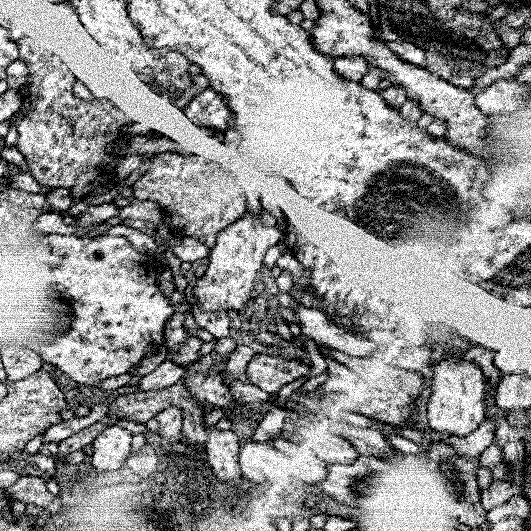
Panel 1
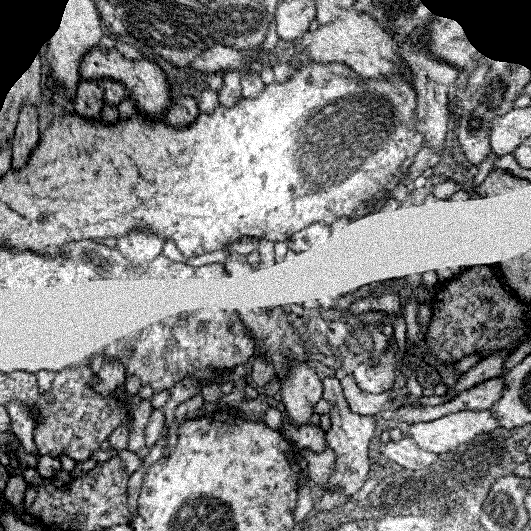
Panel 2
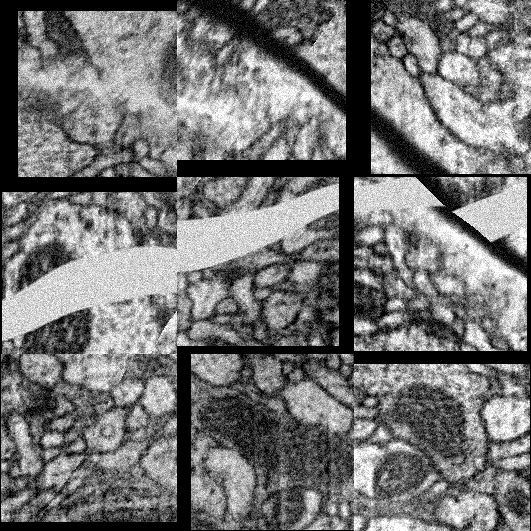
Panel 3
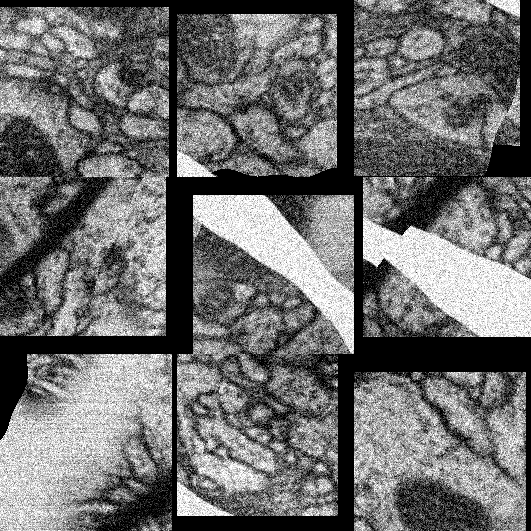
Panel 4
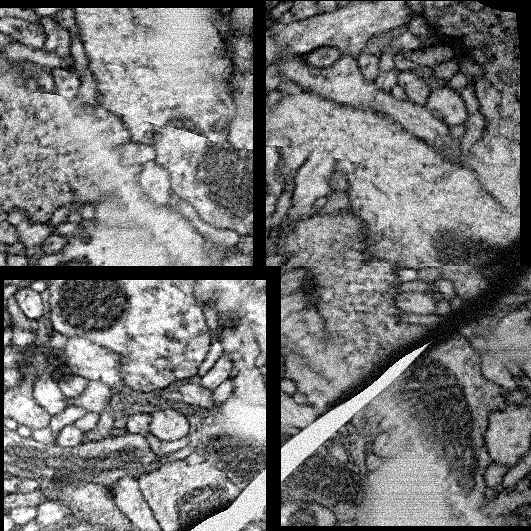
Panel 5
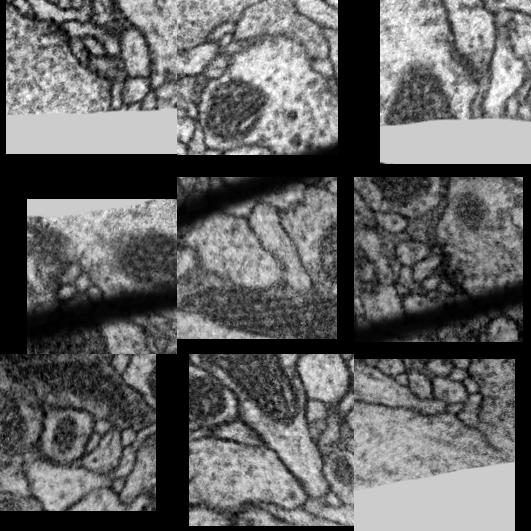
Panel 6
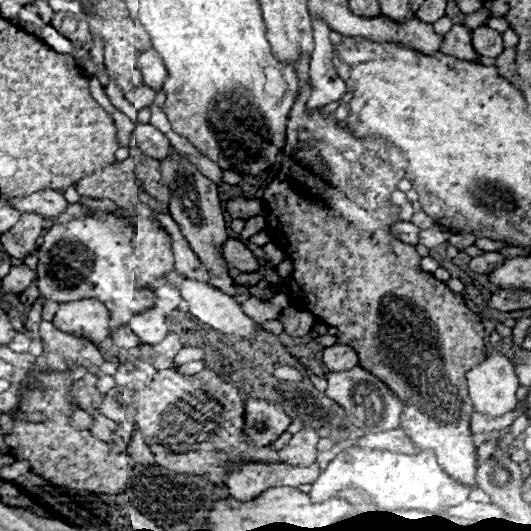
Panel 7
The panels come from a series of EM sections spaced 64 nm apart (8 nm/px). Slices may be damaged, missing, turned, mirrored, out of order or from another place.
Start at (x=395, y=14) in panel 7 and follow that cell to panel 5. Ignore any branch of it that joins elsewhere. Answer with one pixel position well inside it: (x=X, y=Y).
(x=348, y=28)

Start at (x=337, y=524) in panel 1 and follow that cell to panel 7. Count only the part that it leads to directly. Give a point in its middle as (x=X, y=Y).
(x=250, y=478)

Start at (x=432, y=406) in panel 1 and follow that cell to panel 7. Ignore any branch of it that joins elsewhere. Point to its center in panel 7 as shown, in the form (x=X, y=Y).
(x=493, y=386)

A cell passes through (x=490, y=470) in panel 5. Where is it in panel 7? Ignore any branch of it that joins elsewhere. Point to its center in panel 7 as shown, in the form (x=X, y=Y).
(x=481, y=425)

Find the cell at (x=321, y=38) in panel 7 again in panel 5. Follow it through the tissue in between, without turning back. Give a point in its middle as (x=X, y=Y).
(x=313, y=181)

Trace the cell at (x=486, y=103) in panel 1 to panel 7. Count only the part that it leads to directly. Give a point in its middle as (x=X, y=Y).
(x=487, y=43)

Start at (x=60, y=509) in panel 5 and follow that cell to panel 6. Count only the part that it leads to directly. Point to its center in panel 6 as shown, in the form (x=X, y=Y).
(x=185, y=260)

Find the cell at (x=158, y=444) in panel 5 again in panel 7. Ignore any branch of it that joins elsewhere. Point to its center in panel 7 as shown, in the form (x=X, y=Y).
(x=163, y=355)

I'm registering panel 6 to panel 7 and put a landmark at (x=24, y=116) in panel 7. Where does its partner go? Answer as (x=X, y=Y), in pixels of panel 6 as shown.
(x=11, y=85)

